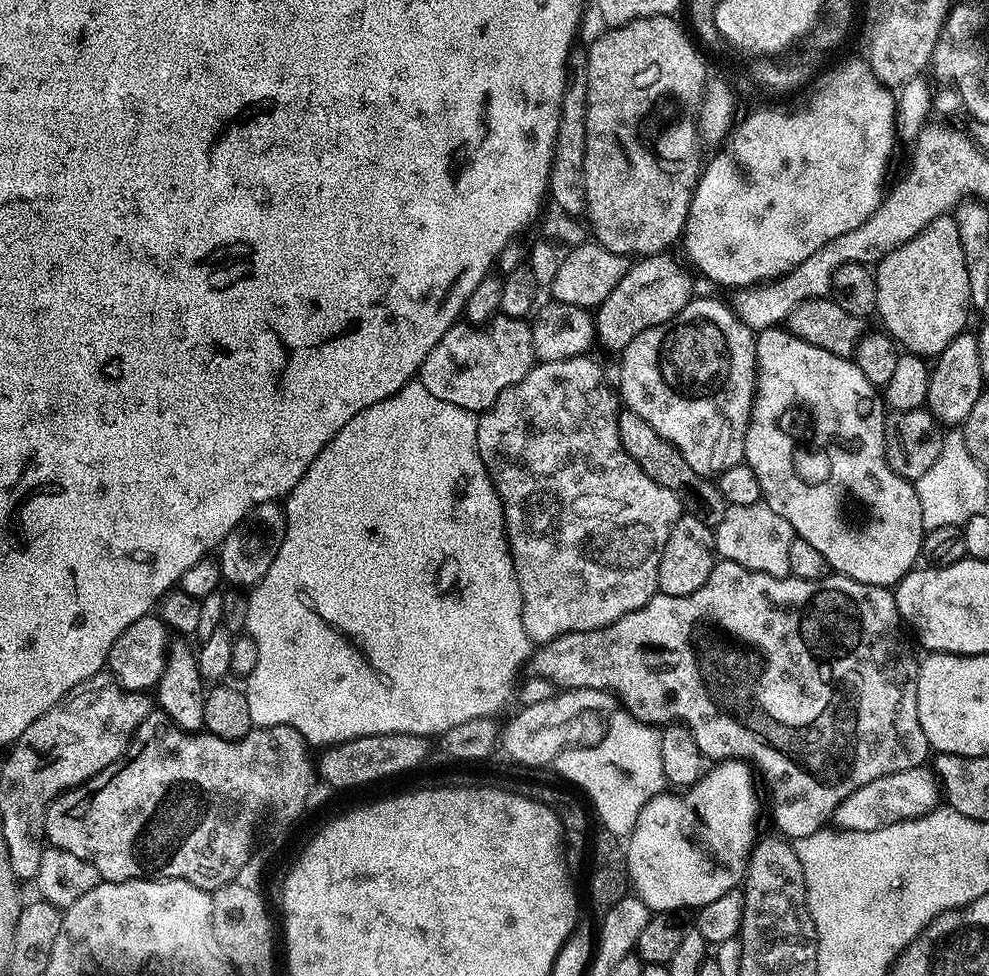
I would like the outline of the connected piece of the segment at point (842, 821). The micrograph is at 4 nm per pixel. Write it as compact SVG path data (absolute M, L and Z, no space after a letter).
M921 766L902 770L898 774L886 774L866 782L854 794L850 794L834 810L831 823L839 831L876 831L888 827L896 821L917 819L926 815L941 803L942 793L931 767Z

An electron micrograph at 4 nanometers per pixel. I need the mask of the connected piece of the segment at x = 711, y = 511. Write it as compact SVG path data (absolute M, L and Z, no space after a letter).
M627 410L621 411L618 434L622 438L626 454L630 454L630 458L634 458L638 466L642 466L642 470L650 474L654 482L658 482L658 486L666 486L666 490L673 492L680 499L680 507L687 515L697 516L705 526L713 530L718 526L718 522L722 522L728 504L715 483L709 477L698 474L698 470L693 470L690 462L686 462L680 451L669 440L662 438L662 434L658 434L658 430L654 430L654 426L646 422L646 418L638 418L638 414Z

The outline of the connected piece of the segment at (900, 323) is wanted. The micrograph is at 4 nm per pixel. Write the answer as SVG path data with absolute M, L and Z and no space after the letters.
M951 215L940 216L934 222L930 222L930 226L926 226L926 230L922 230L922 234L910 238L910 242L898 246L898 250L886 254L886 258L875 265L874 271L876 273L876 285L878 286L878 306L876 307L878 320L884 323L881 324L883 331L887 332L901 349L907 350L911 355L935 358L939 356L942 350L946 350L946 346L950 346L950 342L954 342L954 338L958 338L960 332L969 327L968 312L970 313L972 308L970 278L966 278L966 262L962 259L962 241L958 239L958 226Z

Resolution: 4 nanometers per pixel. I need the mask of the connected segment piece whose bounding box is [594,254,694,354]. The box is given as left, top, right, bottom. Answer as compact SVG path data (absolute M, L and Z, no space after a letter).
M668 254L645 256L629 267L622 282L618 282L614 290L610 290L606 302L595 309L598 344L609 348L613 354L619 354L626 346L630 346L634 338L638 338L638 334L642 334L642 330L662 326L662 322L674 318L674 314L678 314L693 299L691 278L670 257Z

